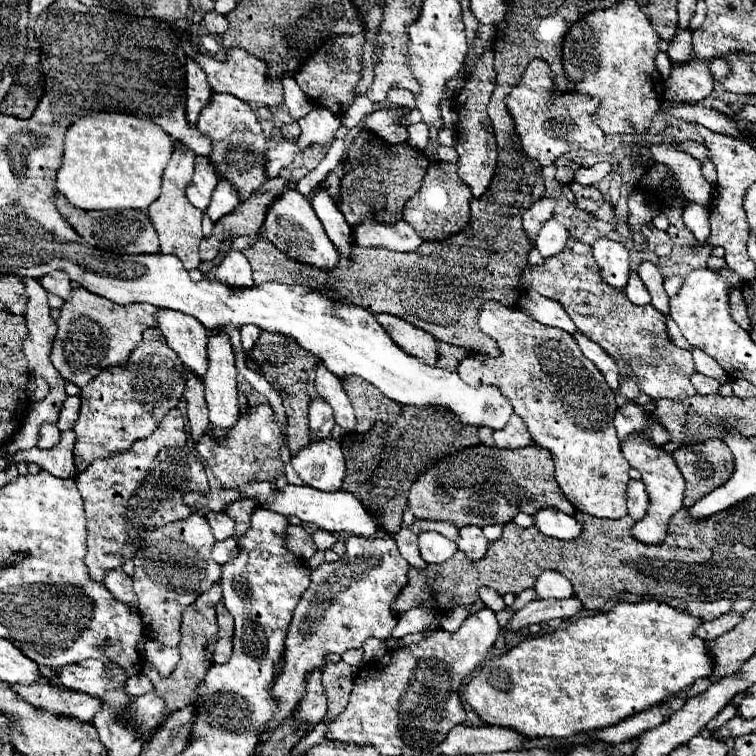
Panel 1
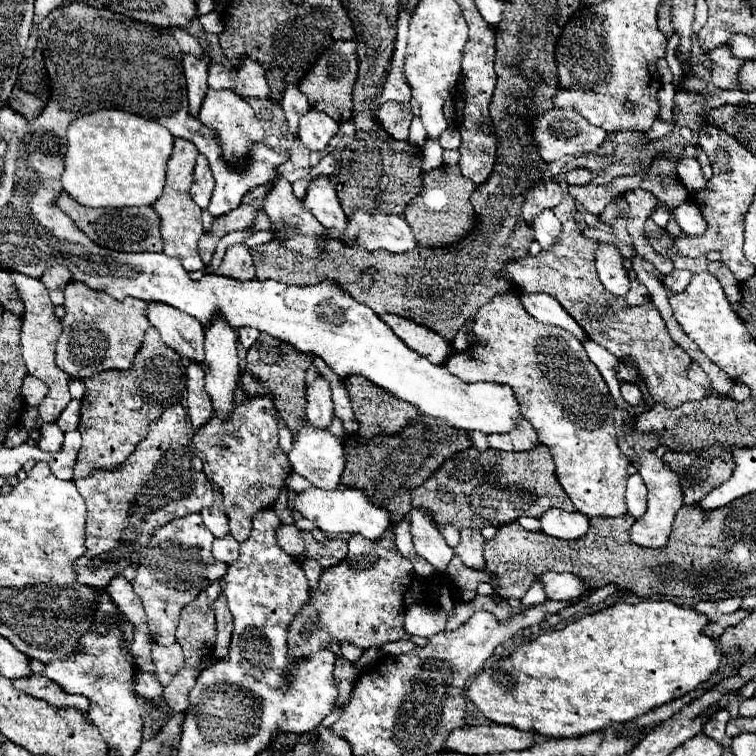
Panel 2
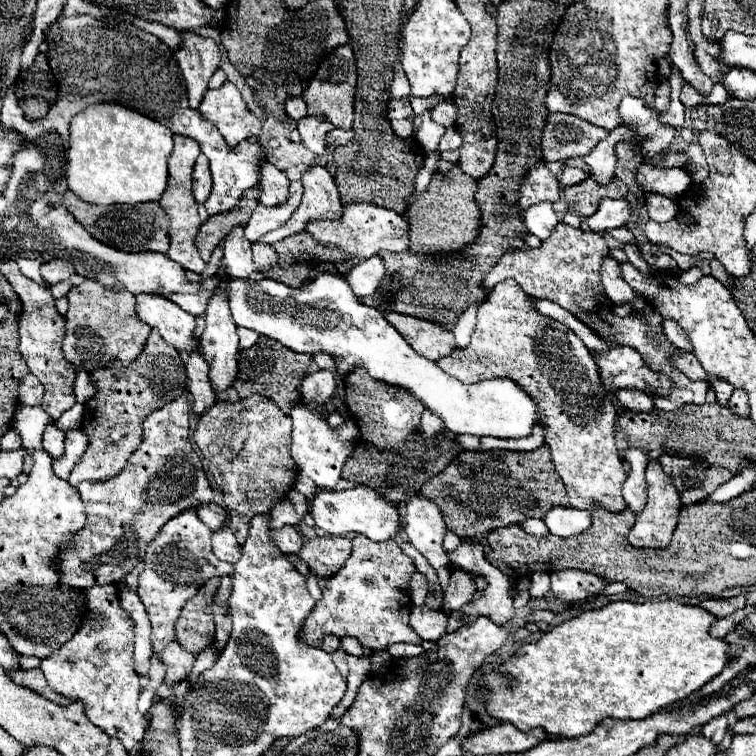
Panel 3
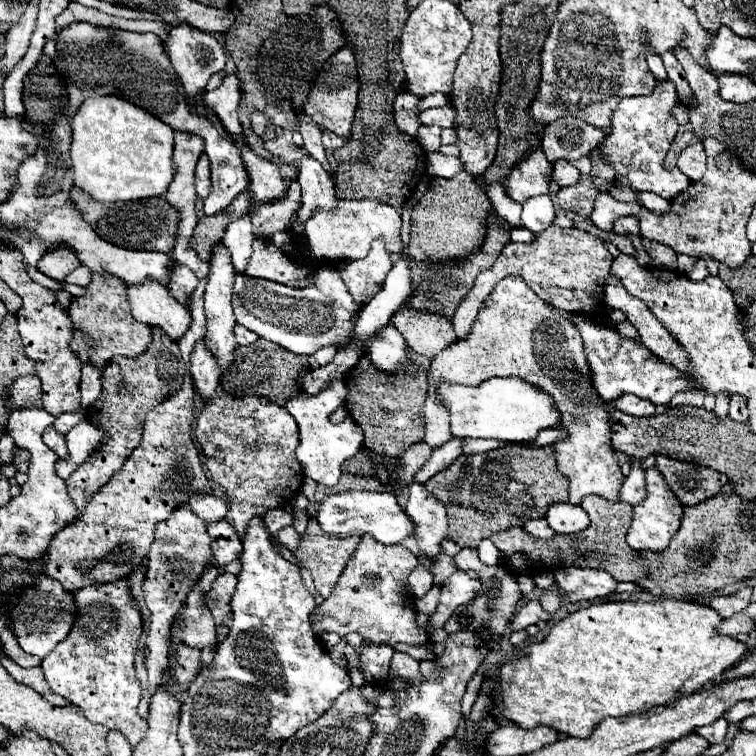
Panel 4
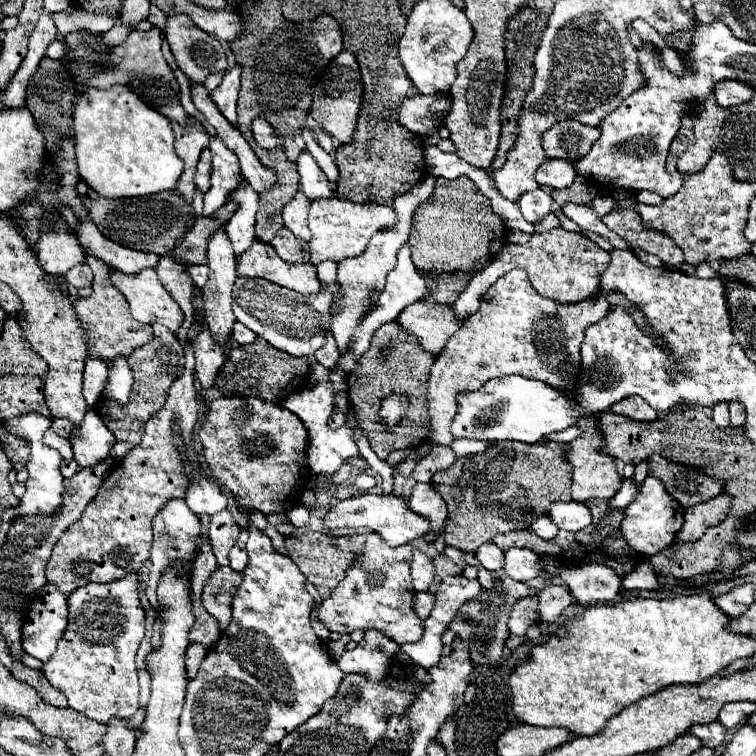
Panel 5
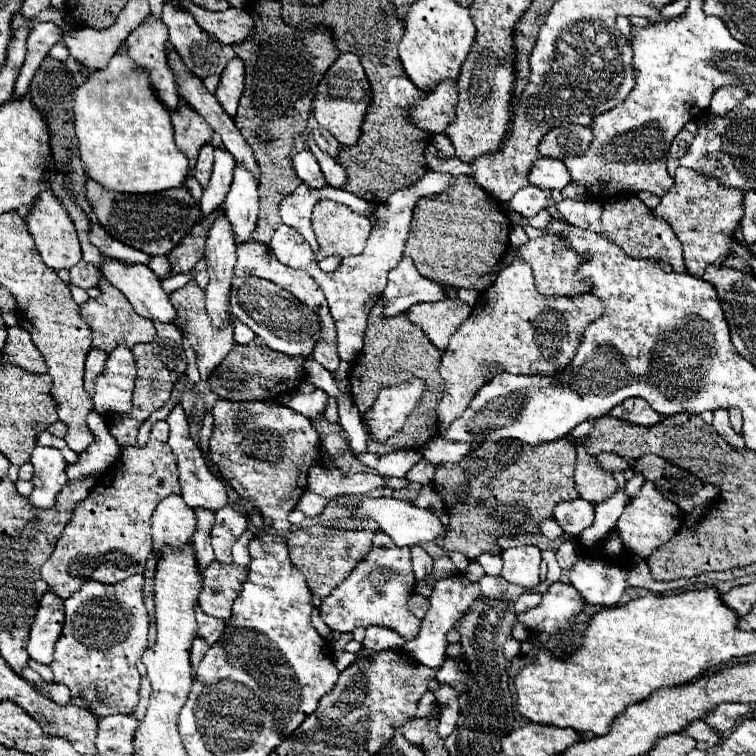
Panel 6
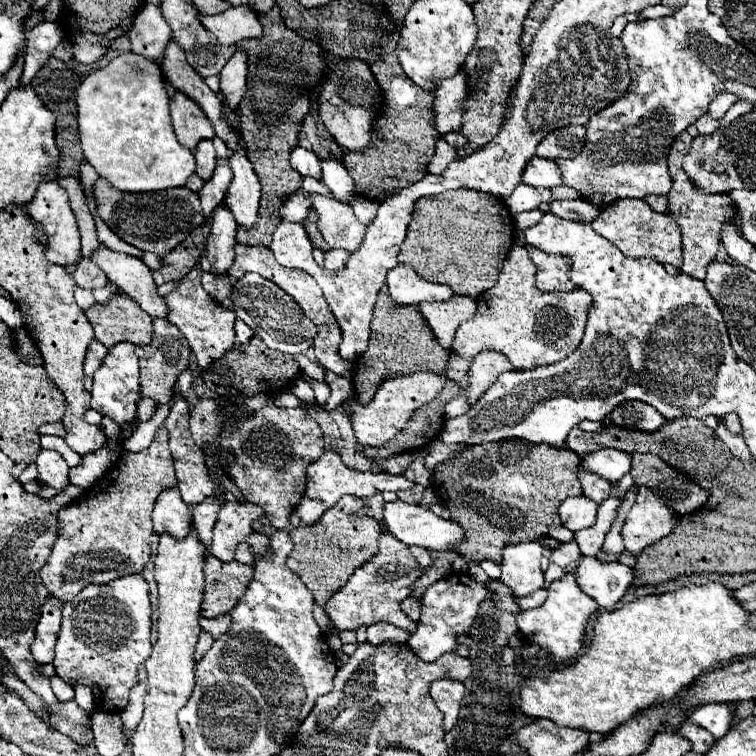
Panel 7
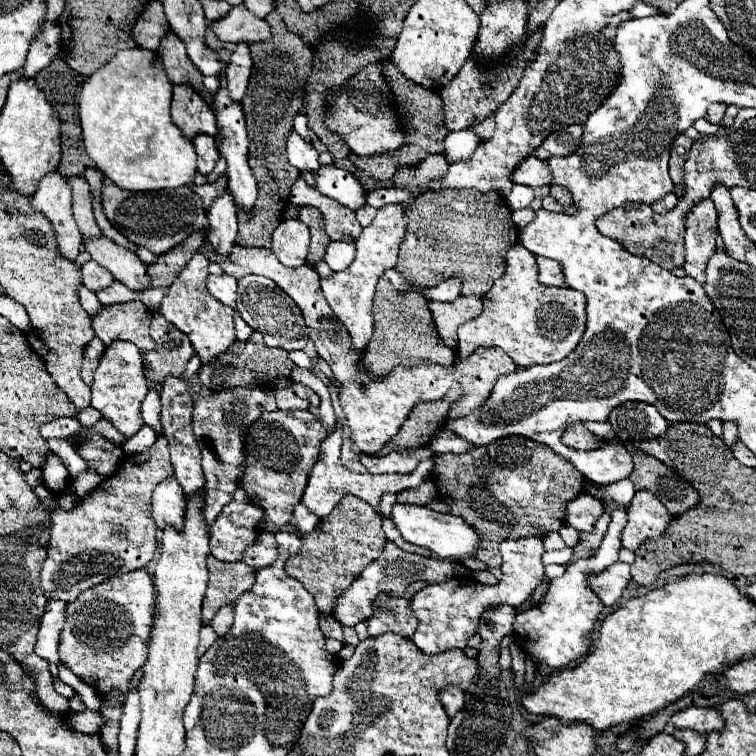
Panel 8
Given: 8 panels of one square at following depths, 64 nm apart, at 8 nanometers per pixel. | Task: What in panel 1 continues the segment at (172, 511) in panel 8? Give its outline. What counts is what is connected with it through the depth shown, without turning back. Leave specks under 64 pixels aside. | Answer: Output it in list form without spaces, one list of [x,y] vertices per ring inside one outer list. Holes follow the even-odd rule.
[[[192,514],[184,520],[156,528],[146,536],[142,550],[134,558],[136,570],[132,576],[133,590],[138,596],[138,612],[140,612],[142,622],[144,622],[144,636],[148,636],[150,640],[162,642],[164,646],[178,646],[178,642],[180,642],[180,618],[182,618],[184,608],[190,606],[202,592],[206,592],[222,576],[222,566],[210,558],[208,546],[204,546],[206,542],[200,540],[200,546],[198,546],[198,532],[208,532],[206,520],[200,514]]]

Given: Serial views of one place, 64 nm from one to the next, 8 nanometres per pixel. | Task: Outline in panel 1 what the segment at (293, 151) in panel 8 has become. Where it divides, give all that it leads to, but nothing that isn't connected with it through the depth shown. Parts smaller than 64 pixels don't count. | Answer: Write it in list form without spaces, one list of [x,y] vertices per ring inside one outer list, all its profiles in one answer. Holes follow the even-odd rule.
[[[318,186],[310,194],[310,204],[312,204],[318,220],[322,222],[328,238],[332,240],[332,244],[342,254],[350,254],[350,246],[352,246],[352,242],[350,242],[350,226],[346,224],[346,218],[338,210],[334,198],[322,186]]]

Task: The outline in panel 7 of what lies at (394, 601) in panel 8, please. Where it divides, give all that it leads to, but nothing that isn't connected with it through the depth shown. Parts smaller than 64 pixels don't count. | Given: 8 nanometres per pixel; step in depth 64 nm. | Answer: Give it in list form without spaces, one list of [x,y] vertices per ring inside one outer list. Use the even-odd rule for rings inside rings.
[[[404,600],[400,604],[400,608],[412,622],[418,622],[418,618],[420,618],[420,614],[418,614],[418,600]],[[374,622],[370,628],[368,628],[368,642],[370,644],[382,644],[384,640],[390,640],[390,642],[408,642],[410,638],[410,632],[406,632],[404,628],[398,628],[390,622]]]

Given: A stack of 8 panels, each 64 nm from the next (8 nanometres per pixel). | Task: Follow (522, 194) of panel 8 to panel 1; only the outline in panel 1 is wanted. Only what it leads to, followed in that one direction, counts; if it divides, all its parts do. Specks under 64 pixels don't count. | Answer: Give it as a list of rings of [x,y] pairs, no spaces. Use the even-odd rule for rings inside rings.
[[[550,218],[542,222],[542,228],[536,236],[536,248],[544,258],[548,258],[562,252],[566,240],[568,240],[568,230],[564,230],[564,224],[560,224],[556,218]]]

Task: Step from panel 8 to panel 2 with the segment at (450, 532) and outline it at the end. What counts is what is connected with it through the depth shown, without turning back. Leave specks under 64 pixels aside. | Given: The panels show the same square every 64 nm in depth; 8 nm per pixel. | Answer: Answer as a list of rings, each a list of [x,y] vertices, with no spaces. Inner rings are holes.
[[[310,488],[306,492],[298,492],[296,498],[288,500],[292,510],[300,510],[304,518],[312,520],[326,534],[362,534],[370,540],[380,540],[388,530],[392,530],[390,512],[382,506],[370,502],[364,490],[360,488],[338,488],[338,490],[320,490]]]

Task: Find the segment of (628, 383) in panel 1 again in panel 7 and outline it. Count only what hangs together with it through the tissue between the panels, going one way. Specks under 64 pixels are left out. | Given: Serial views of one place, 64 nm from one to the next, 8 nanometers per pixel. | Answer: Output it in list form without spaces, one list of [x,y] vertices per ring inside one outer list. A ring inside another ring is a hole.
[[[638,400],[622,402],[618,408],[614,408],[610,414],[610,422],[618,428],[638,432],[656,432],[666,424],[666,420],[658,414],[654,406]]]

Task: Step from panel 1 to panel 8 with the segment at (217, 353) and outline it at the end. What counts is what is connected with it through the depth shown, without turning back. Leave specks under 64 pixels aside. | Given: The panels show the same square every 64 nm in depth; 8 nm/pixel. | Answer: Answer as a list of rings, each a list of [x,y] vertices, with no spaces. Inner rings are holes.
[[[226,188],[218,198],[214,198],[208,210],[208,240],[220,252],[228,254],[234,246],[238,234],[238,218],[236,218],[236,202],[232,192]]]

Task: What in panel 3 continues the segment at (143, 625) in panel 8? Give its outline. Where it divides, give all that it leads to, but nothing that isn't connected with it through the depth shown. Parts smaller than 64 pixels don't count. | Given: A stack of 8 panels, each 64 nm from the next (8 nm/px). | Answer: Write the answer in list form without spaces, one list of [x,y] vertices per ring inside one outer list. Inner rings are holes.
[[[116,584],[92,586],[82,590],[82,594],[86,602],[82,626],[70,642],[50,652],[50,658],[44,658],[40,668],[52,690],[66,698],[80,700],[92,724],[102,728],[108,736],[120,738],[124,748],[134,752],[148,728],[148,718],[136,708],[140,682],[132,662],[134,620],[122,610]]]

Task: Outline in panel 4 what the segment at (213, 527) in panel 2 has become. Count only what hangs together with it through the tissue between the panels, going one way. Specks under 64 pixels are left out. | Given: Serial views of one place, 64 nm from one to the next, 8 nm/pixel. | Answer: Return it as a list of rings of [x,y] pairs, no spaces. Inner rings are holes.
[[[198,492],[198,494],[192,494],[190,500],[188,500],[188,506],[192,508],[192,512],[196,516],[200,516],[204,522],[214,522],[218,518],[224,518],[226,512],[228,512],[228,504],[226,500],[206,492]]]

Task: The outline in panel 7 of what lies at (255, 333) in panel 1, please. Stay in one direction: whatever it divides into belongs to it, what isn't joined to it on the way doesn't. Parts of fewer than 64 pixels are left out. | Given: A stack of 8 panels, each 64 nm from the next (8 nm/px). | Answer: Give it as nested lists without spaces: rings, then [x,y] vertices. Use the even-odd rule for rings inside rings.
[[[238,318],[238,320],[236,320],[236,342],[244,344],[244,342],[248,342],[252,336],[254,336],[254,330],[252,330],[250,326],[246,326],[246,324]]]

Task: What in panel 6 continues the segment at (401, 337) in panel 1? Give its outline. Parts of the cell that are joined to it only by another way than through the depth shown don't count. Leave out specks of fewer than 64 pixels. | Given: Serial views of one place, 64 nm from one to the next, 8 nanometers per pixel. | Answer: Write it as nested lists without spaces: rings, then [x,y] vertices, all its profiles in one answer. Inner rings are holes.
[[[446,298],[444,302],[422,302],[408,310],[408,316],[418,324],[430,342],[446,350],[452,334],[472,314],[472,306],[460,298]]]

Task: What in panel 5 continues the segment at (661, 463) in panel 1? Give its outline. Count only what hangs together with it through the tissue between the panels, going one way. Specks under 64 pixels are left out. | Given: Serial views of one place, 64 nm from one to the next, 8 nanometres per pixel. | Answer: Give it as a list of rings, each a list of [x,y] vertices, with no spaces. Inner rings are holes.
[[[648,476],[634,502],[626,506],[624,520],[620,522],[620,530],[632,550],[636,550],[642,556],[652,556],[674,542],[678,530],[682,528],[682,522],[684,522],[682,506],[678,506],[678,502],[674,502],[674,498],[666,494],[662,482],[658,482],[654,476]]]

